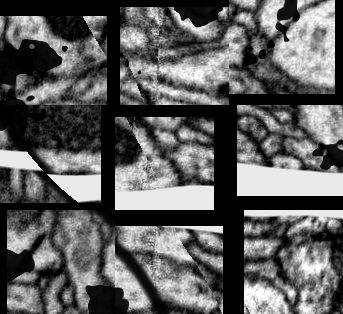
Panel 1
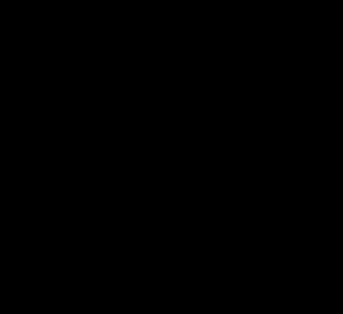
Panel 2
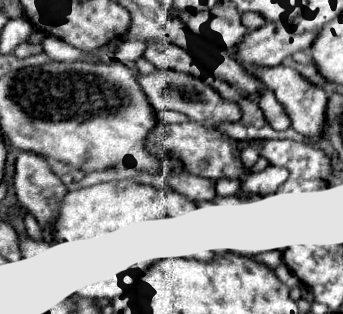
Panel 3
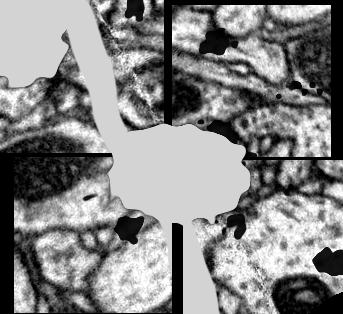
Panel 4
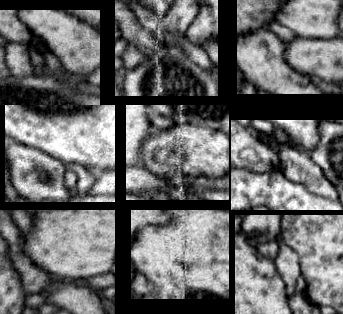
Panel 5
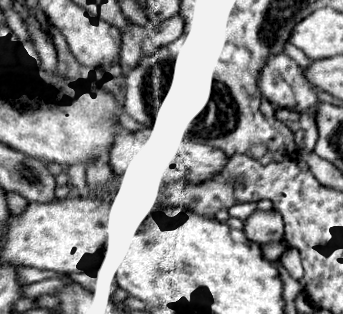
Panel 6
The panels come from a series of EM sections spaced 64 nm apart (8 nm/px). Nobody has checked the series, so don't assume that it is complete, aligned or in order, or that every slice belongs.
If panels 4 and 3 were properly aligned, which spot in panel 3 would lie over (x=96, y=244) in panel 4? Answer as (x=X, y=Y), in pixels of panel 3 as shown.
(x=66, y=176)

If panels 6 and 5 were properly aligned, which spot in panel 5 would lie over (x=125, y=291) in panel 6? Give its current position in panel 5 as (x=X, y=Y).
(x=138, y=275)

